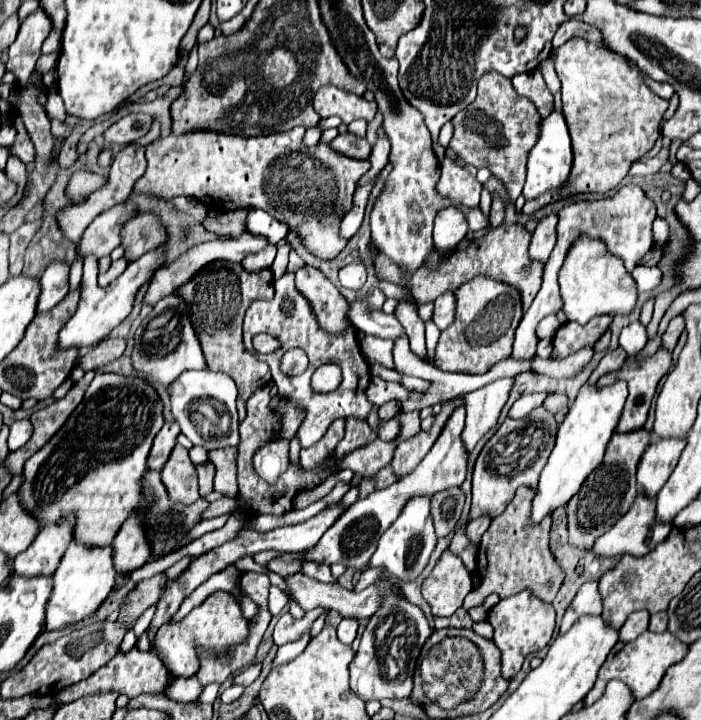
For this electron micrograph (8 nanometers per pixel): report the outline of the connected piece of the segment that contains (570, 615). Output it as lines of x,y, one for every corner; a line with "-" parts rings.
587,582
579,588
575,600
567,608
559,634
567,632
571,624
575,624
575,620
579,620
581,616
599,616
599,614
601,614
601,596
597,592
597,582

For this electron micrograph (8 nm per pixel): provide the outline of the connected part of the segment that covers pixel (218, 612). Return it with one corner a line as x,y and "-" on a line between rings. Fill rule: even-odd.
219,590
207,596
199,606
195,606
181,622
163,624
155,632
153,646
163,654
167,670
175,678
191,678
201,668
201,660
197,654
199,648
223,658
235,644
243,644
247,638
249,638
249,620
243,616
237,598
229,592

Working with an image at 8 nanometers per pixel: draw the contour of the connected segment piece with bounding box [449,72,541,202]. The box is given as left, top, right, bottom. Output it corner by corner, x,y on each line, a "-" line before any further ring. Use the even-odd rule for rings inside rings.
487,72
479,80
477,98
451,118
453,138
449,146
465,164
491,170
491,174
499,178
507,188
509,200
515,202
525,184
527,154
537,142
539,120
541,116
535,110
533,102
519,96
509,78
501,76
499,72

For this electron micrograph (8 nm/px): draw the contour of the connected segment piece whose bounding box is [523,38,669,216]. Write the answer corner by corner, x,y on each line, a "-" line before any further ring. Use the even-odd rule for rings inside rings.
571,38
569,44
557,48
553,62
561,80
563,116
573,140
573,168
561,188
525,202
523,214
527,216
561,198
585,192
605,194
617,188
629,166
653,148
661,118
669,106
667,100
655,96
643,84
639,74
623,58
583,38

